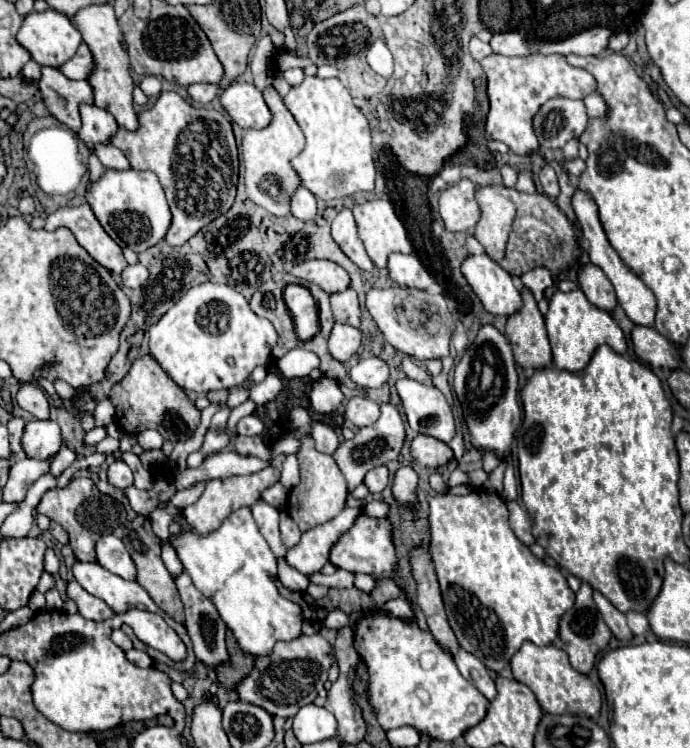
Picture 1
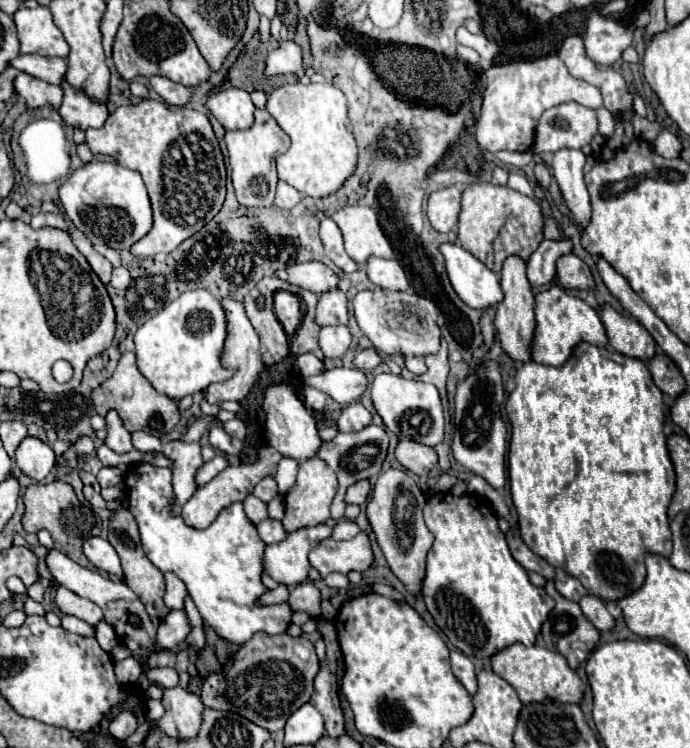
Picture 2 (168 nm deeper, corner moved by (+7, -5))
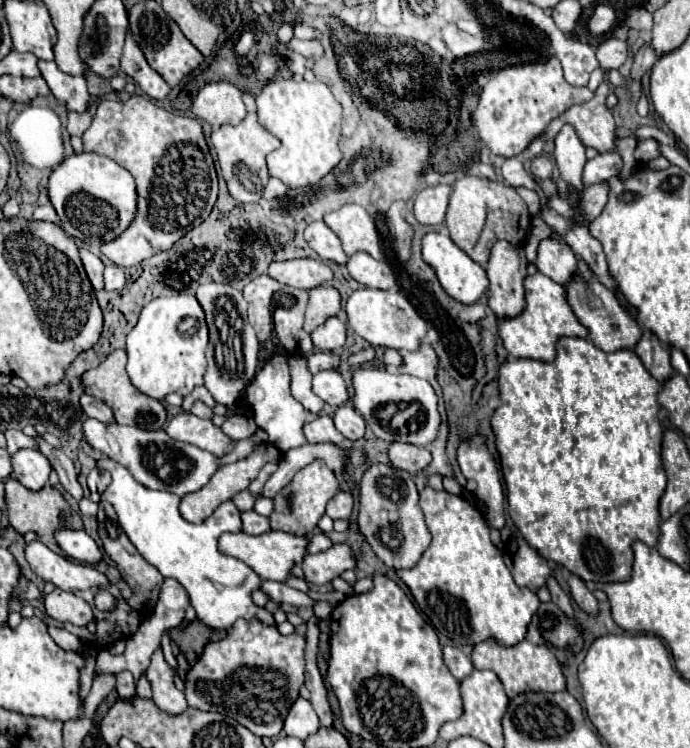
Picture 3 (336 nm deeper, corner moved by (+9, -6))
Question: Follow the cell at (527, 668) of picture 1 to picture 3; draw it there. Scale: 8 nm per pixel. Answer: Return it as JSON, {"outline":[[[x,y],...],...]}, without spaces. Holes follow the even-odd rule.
{"outline":[[[483,641],[473,647],[473,665],[475,669],[489,669],[495,671],[501,679],[507,697],[517,697],[519,693],[557,693],[565,691],[565,675],[553,651],[547,645],[533,645],[527,641],[517,643],[515,647],[501,647],[495,641]]]}

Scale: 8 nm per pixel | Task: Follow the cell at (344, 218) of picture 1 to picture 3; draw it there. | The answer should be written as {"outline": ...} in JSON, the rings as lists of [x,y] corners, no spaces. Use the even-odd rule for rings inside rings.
{"outline":[[[313,221],[305,229],[305,241],[323,261],[333,261],[339,265],[347,263],[347,255],[341,249],[339,237],[325,225],[325,221]]]}

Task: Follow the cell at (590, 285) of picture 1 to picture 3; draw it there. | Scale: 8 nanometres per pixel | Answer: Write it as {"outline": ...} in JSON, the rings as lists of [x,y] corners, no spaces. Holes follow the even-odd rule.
{"outline":[[[555,237],[539,243],[535,265],[543,275],[551,277],[559,285],[567,285],[577,273],[577,259],[573,249],[567,243],[559,243]]]}

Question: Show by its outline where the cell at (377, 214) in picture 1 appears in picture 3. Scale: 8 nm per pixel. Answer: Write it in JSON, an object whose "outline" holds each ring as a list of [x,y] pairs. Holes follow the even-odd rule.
{"outline":[[[343,205],[341,209],[327,213],[325,223],[341,239],[347,255],[365,251],[373,259],[383,259],[375,221],[361,205]]]}

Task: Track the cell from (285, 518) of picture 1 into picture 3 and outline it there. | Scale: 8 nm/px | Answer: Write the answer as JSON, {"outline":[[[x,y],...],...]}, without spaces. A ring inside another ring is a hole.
{"outline":[[[245,511],[241,515],[243,519],[243,531],[247,535],[263,535],[263,533],[269,533],[271,531],[271,523],[269,523],[269,517],[263,517],[255,511]]]}

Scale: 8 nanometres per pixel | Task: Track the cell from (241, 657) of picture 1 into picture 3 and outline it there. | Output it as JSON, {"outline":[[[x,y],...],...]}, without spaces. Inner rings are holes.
{"outline":[[[195,619],[195,621],[187,623],[187,629],[185,629],[185,621],[183,621],[179,627],[171,629],[169,635],[179,645],[179,649],[187,657],[189,665],[195,665],[195,661],[201,657],[205,645],[209,641],[223,639],[225,631],[215,631],[215,629],[207,627],[207,625],[203,625],[199,619]]]}

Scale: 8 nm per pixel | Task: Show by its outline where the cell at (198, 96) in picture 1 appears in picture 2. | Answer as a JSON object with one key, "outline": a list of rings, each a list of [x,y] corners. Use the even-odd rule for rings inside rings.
{"outline":[[[151,76],[149,78],[151,88],[167,102],[167,104],[175,104],[175,106],[183,106],[189,102],[191,98],[191,90],[187,86],[175,84],[163,76]]]}

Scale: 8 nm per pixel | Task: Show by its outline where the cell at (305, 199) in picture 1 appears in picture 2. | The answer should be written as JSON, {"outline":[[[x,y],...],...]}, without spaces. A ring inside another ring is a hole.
{"outline":[[[279,182],[279,184],[277,184],[277,192],[275,192],[275,206],[289,210],[289,208],[297,206],[299,200],[301,200],[301,194],[299,194],[293,186],[289,186],[287,182]]]}

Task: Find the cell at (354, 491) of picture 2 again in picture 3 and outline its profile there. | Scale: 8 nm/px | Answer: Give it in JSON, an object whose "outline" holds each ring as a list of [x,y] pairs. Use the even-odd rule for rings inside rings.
{"outline":[[[339,491],[329,503],[327,503],[327,515],[331,519],[347,519],[353,511],[353,495],[349,491]]]}

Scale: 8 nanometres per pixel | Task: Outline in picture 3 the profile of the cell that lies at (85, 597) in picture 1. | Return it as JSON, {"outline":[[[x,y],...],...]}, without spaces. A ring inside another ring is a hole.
{"outline":[[[55,589],[45,597],[45,611],[49,617],[61,621],[61,623],[73,623],[73,625],[87,625],[93,621],[91,607],[77,597],[75,593]]]}

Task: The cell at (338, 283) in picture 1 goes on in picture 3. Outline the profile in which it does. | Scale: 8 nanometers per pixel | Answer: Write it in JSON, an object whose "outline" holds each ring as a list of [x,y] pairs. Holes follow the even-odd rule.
{"outline":[[[291,259],[283,263],[271,263],[269,275],[279,283],[307,291],[333,279],[333,271],[329,269],[329,265],[317,259]]]}

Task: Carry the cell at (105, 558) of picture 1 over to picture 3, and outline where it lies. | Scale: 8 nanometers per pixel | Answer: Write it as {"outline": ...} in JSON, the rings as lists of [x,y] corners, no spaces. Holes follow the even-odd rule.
{"outline":[[[57,529],[55,533],[59,547],[75,561],[97,565],[105,559],[101,547],[89,537],[85,531],[71,531],[71,529]]]}

